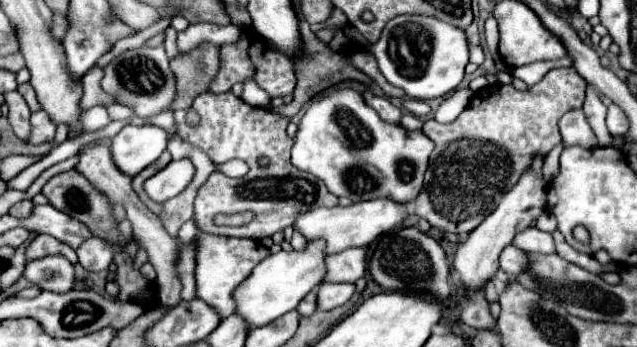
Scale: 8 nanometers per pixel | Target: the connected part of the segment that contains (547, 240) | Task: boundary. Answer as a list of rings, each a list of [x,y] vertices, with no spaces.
[[[534,225],[526,227],[526,231],[520,231],[514,237],[514,245],[528,253],[554,253],[554,241],[550,233],[544,233]]]

